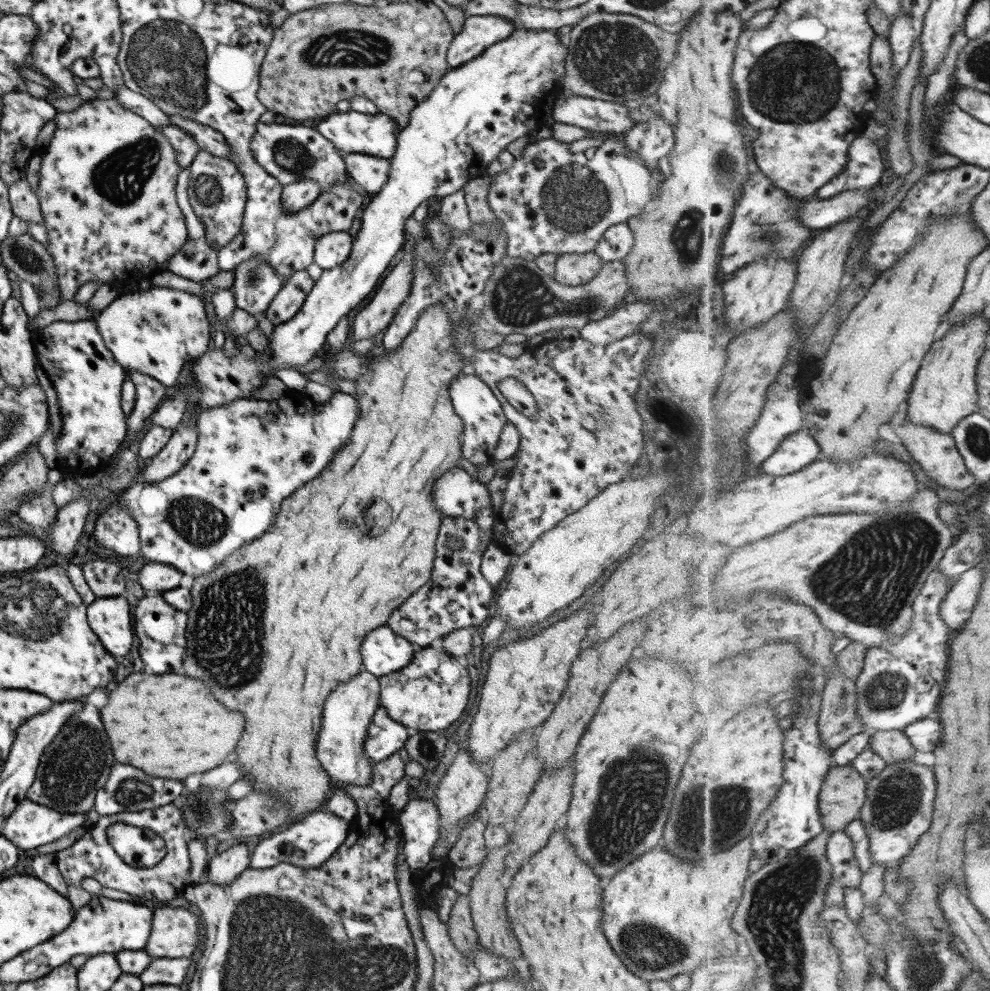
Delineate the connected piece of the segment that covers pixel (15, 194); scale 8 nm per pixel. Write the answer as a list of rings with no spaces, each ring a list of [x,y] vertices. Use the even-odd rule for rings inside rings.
[[[21,177],[7,188],[9,206],[13,214],[21,220],[43,224],[36,193],[32,193],[27,177]]]

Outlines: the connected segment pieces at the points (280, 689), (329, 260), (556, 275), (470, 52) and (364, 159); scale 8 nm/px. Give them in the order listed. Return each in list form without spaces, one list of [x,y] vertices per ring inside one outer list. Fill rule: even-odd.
[[[441,304],[429,306],[418,314],[413,328],[394,348],[392,353],[379,354],[373,356],[369,363],[363,368],[363,372],[354,381],[354,393],[352,396],[358,404],[358,415],[355,419],[347,442],[331,458],[330,463],[313,479],[303,483],[301,487],[293,491],[281,501],[279,509],[269,528],[259,537],[235,548],[228,554],[215,570],[204,575],[193,577],[192,585],[189,588],[191,595],[191,608],[186,610],[185,627],[185,658],[183,658],[183,668],[185,674],[191,678],[199,678],[205,686],[209,686],[211,694],[225,704],[231,710],[239,710],[245,716],[245,730],[241,734],[241,740],[237,742],[237,762],[241,764],[243,772],[241,777],[251,778],[253,785],[251,791],[271,791],[276,794],[276,798],[281,799],[288,810],[288,815],[284,822],[293,824],[300,821],[309,812],[321,809],[333,786],[331,779],[315,758],[315,742],[319,736],[319,726],[321,726],[322,702],[326,696],[339,683],[352,679],[355,673],[363,670],[362,658],[359,652],[362,638],[374,628],[383,626],[387,622],[391,611],[394,611],[413,592],[422,587],[430,577],[434,554],[435,540],[437,540],[437,530],[440,524],[440,514],[433,506],[432,488],[433,483],[450,468],[457,467],[457,462],[461,458],[461,441],[459,437],[462,433],[462,420],[455,414],[449,395],[448,386],[450,382],[459,377],[461,373],[471,374],[469,357],[460,353],[452,342],[454,342],[454,326],[450,321],[450,316],[445,312]],[[375,498],[385,502],[391,510],[391,520],[389,526],[383,528],[379,534],[371,534],[361,522],[363,522],[363,510],[365,506],[373,506]]]
[[[347,231],[329,232],[315,240],[312,262],[323,271],[342,264],[351,252],[352,238]]]
[[[593,251],[583,255],[559,255],[554,263],[553,280],[567,287],[577,287],[595,279],[604,263]]]
[[[468,15],[463,21],[461,32],[451,39],[446,63],[449,68],[461,66],[481,54],[488,46],[507,38],[511,31],[513,26],[503,17]]]
[[[342,153],[348,178],[359,184],[369,196],[379,192],[388,177],[388,159],[357,153]]]

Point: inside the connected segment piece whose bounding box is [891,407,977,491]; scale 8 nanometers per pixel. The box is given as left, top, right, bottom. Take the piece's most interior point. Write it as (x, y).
(937, 453)

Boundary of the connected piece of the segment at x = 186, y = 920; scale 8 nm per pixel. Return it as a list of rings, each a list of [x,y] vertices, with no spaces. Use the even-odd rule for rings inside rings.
[[[160,907],[152,912],[150,935],[143,948],[151,958],[190,957],[199,948],[198,916],[181,907]]]

